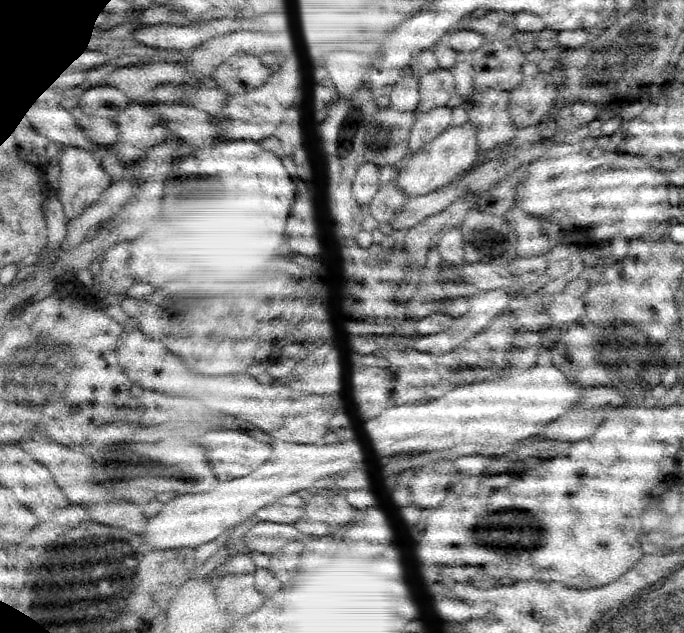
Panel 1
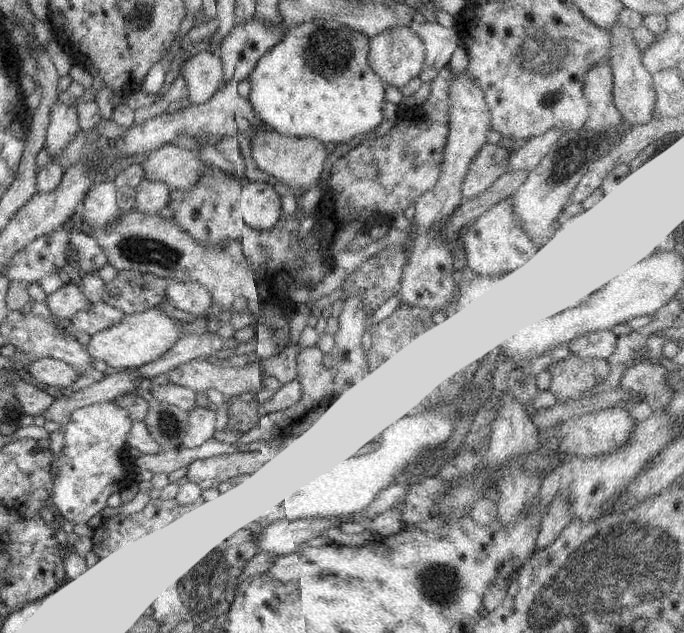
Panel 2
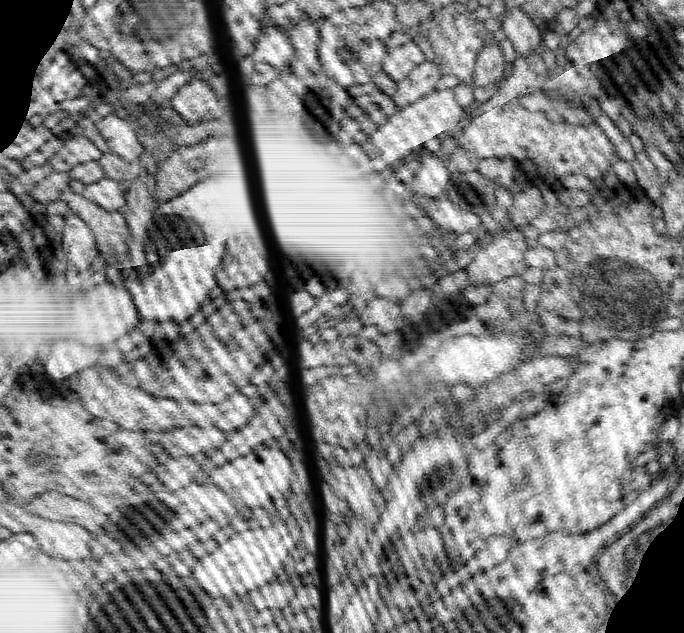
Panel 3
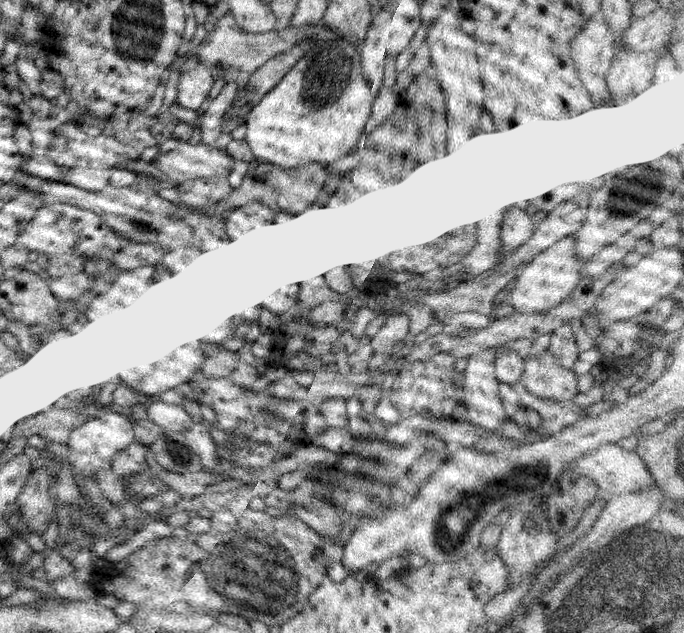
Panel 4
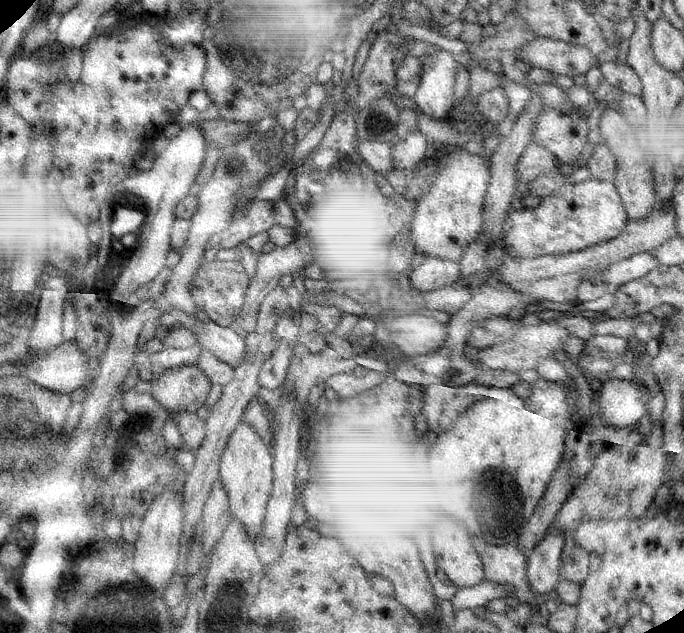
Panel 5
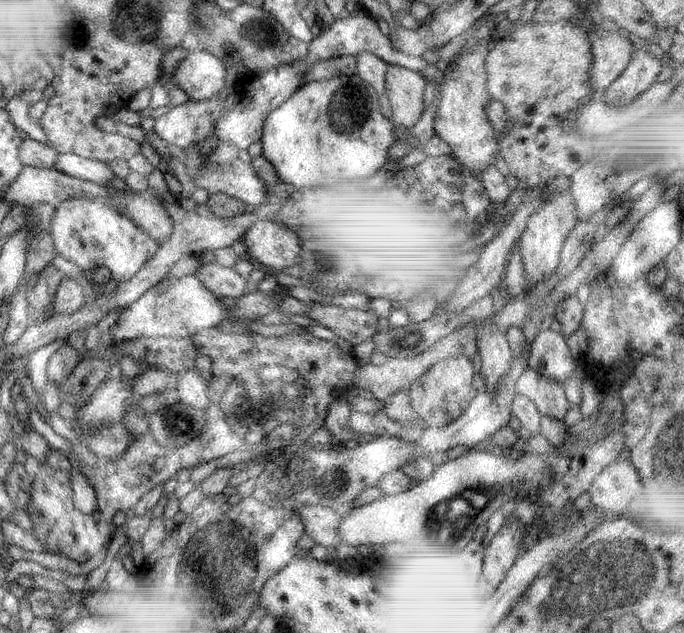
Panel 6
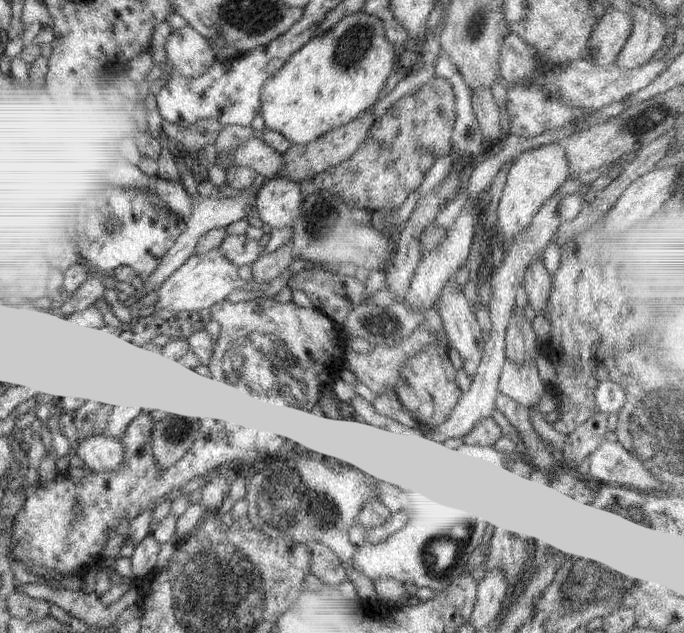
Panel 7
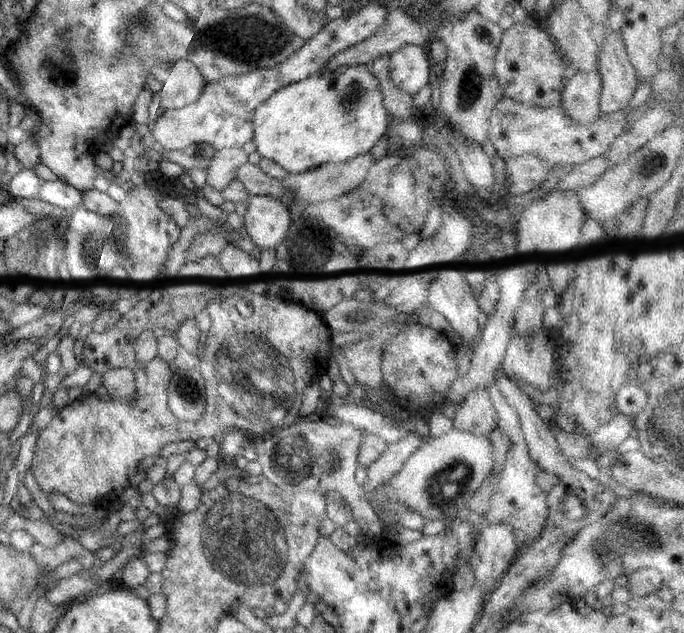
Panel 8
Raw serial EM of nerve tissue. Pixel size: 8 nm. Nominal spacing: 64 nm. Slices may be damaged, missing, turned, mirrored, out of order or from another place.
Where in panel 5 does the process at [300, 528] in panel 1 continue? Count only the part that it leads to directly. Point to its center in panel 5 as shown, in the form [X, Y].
[185, 388]

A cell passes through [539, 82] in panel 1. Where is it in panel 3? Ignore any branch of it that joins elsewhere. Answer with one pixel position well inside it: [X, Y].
[489, 68]

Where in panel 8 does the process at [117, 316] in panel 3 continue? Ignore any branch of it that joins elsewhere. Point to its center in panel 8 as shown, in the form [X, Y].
[411, 68]

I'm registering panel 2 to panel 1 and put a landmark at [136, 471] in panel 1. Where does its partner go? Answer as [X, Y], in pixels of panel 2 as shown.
[565, 175]

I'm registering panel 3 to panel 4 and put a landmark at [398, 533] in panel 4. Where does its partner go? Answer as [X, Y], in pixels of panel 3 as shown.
[474, 410]

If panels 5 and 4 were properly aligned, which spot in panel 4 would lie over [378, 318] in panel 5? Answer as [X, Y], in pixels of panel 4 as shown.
[294, 318]

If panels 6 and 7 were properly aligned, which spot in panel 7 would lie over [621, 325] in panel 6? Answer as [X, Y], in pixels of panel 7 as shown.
[588, 305]

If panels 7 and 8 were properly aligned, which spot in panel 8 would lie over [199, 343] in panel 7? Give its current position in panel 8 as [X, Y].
[190, 341]

